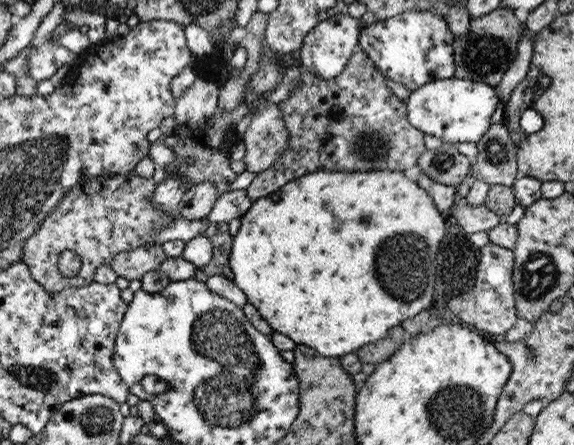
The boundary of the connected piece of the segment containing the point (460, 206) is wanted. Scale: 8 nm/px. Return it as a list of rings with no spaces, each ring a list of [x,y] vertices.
[[[464,199],[456,202],[455,216],[460,227],[467,233],[478,233],[478,231],[488,231],[500,225],[504,217],[496,215],[490,211],[485,204],[470,205]]]

